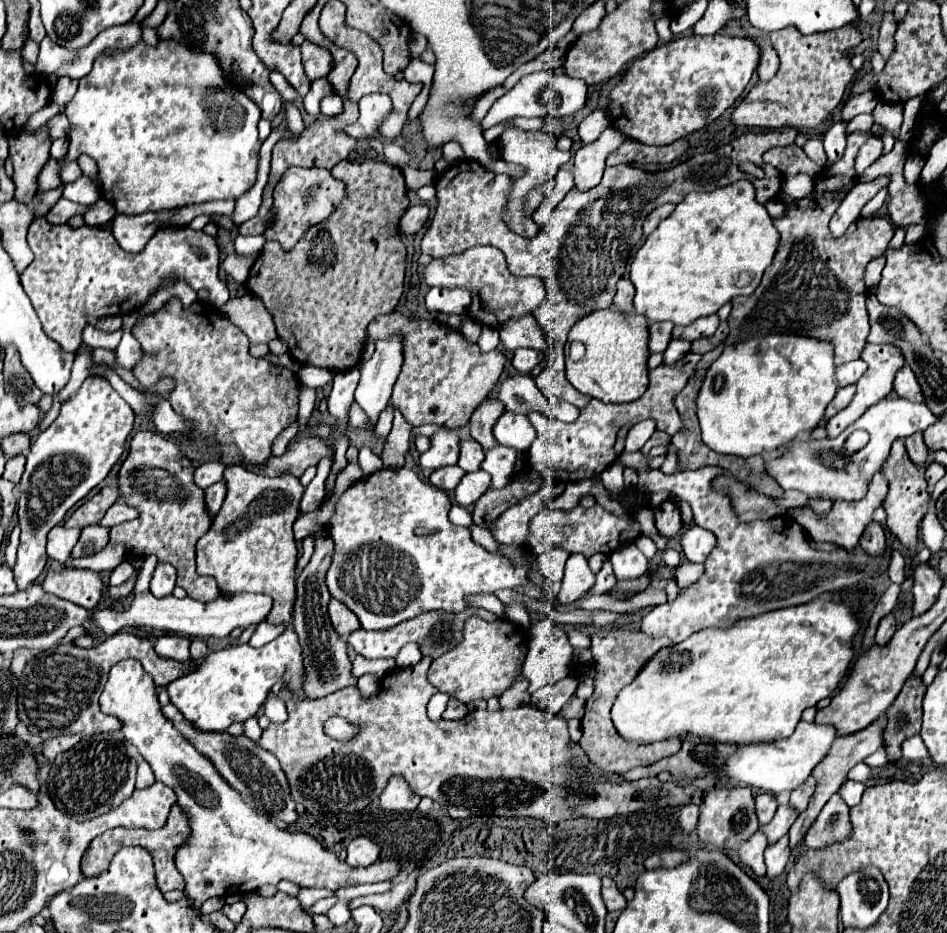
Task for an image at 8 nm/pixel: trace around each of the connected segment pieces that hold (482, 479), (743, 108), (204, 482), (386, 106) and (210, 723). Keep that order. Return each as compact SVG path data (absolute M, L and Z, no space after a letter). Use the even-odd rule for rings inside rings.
M480 469L476 473L466 473L462 477L462 481L458 483L454 495L462 507L468 507L468 505L476 503L488 489L490 489L490 477L488 477L488 473L484 473Z
M848 23L834 31L802 35L796 27L770 33L772 47L780 58L780 69L772 81L758 81L752 91L734 107L730 121L738 127L820 127L842 101L846 87L852 83L856 69L850 65L848 49L862 43L860 31Z
M212 461L212 463L202 463L196 473L194 473L194 481L196 485L200 485L202 489L214 485L216 481L222 479L222 473L224 473L224 465L220 461Z
M364 95L360 101L360 117L356 125L348 127L348 135L358 139L374 139L380 137L380 125L390 117L392 113L392 99L386 95Z
M286 627L286 631L280 637L276 637L274 641L270 641L260 649L254 649L250 645L232 645L230 649L210 653L200 661L200 665L192 673L186 673L184 677L172 681L168 685L168 695L170 695L170 701L182 711L182 715L188 721L192 721L196 727L204 731L224 731L236 721L246 721L254 717L258 707L266 701L272 685L278 681L284 681L284 687L288 687L292 695L304 695L302 691L304 677L306 677L306 671L304 671L302 645L298 641L298 635L294 633L294 627Z

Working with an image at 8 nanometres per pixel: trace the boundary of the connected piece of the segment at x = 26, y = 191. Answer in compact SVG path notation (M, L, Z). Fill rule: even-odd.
M40 127L38 131L40 133L34 135L18 133L8 137L10 159L14 163L14 183L16 183L14 199L22 203L30 203L30 197L36 193L36 177L50 157L52 143L48 129Z

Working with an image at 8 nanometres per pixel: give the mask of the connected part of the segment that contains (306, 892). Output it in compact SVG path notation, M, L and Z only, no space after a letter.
M302 889L300 893L298 893L298 899L300 899L300 903L302 903L302 907L308 911L318 899L322 899L322 897L334 897L334 893L332 891L322 891L322 889Z

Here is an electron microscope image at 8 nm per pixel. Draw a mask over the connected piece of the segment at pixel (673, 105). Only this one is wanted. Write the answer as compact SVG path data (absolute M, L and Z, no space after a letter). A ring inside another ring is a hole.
M716 33L716 35L706 35L706 37L684 37L684 39L676 39L676 41L664 43L664 45L658 45L656 49L652 49L652 51L646 53L644 57L636 59L636 61L628 67L626 75L622 77L622 81L612 89L612 93L610 93L610 103L608 103L608 105L610 105L610 111L612 111L612 119L618 121L616 129L620 129L626 137L636 139L636 141L642 141L642 143L646 143L646 145L668 145L668 143L672 143L672 141L676 141L676 139L680 139L680 137L688 137L690 133L702 129L704 125L708 125L710 121L714 121L716 117L720 117L728 107L734 105L734 101L736 101L736 99L742 95L742 91L746 89L746 85L748 85L752 73L756 71L758 63L760 63L760 45L758 45L758 41L748 39L748 37L724 37L724 35L718 35L718 33Z

